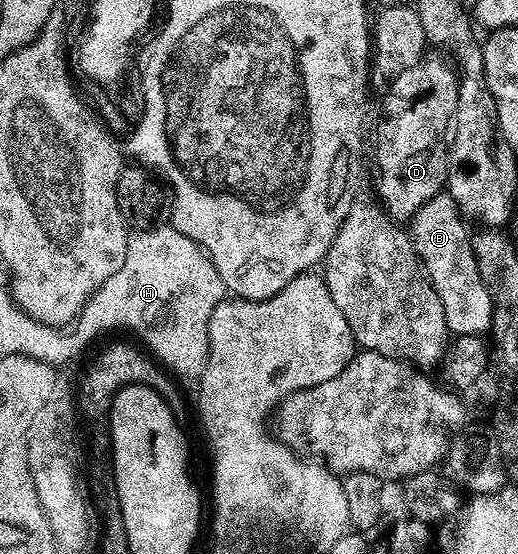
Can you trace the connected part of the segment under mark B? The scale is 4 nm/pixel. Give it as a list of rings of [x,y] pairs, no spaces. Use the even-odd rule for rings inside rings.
[[[441,192],[415,213],[409,223],[409,233],[411,243],[415,245],[415,255],[426,273],[430,289],[434,290],[441,300],[441,308],[445,308],[448,331],[455,336],[483,336],[491,326],[493,303],[481,280],[481,272],[477,268],[477,260],[471,247],[472,231],[467,230],[466,225],[468,226],[468,223],[450,194]]]

